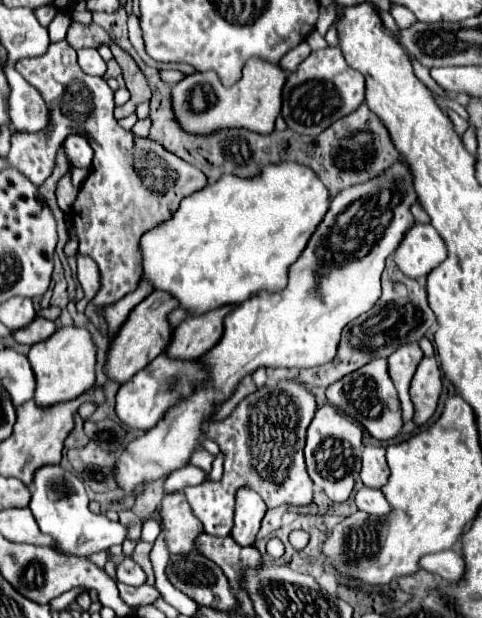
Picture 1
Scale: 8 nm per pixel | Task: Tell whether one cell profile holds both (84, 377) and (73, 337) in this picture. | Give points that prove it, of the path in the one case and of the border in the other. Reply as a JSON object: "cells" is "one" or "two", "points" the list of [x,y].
{"cells":"one","points":[[80,357]]}

